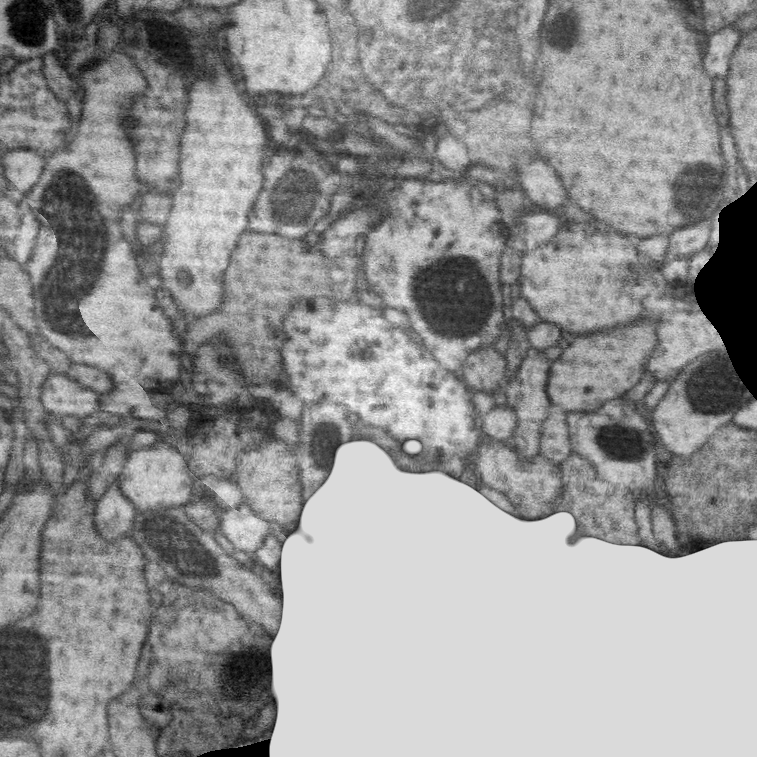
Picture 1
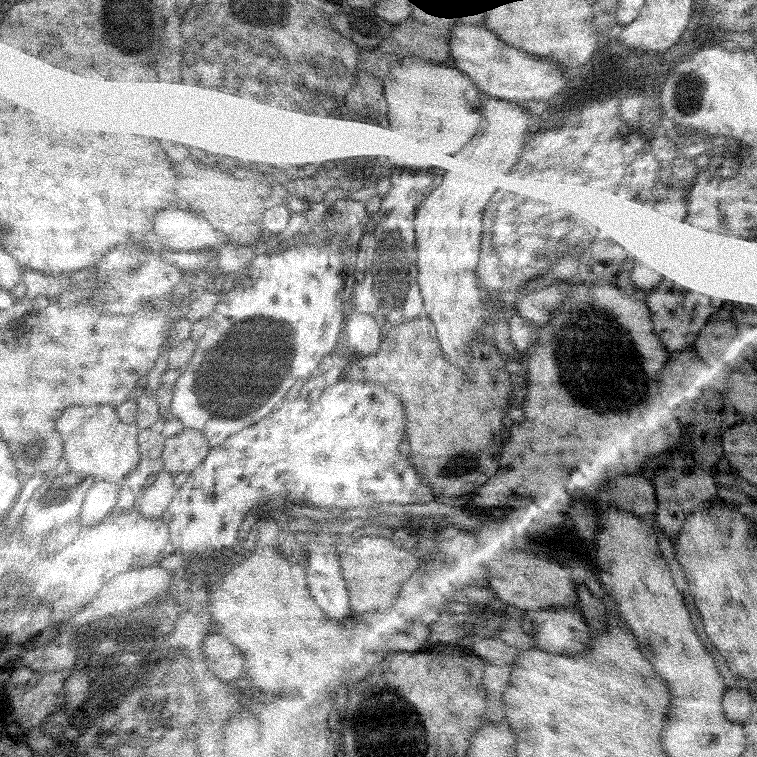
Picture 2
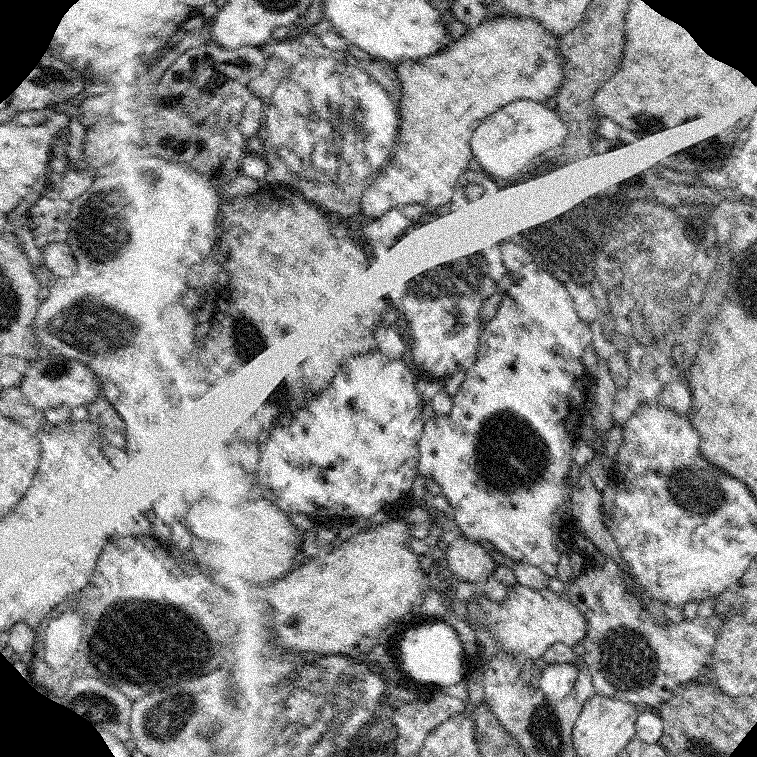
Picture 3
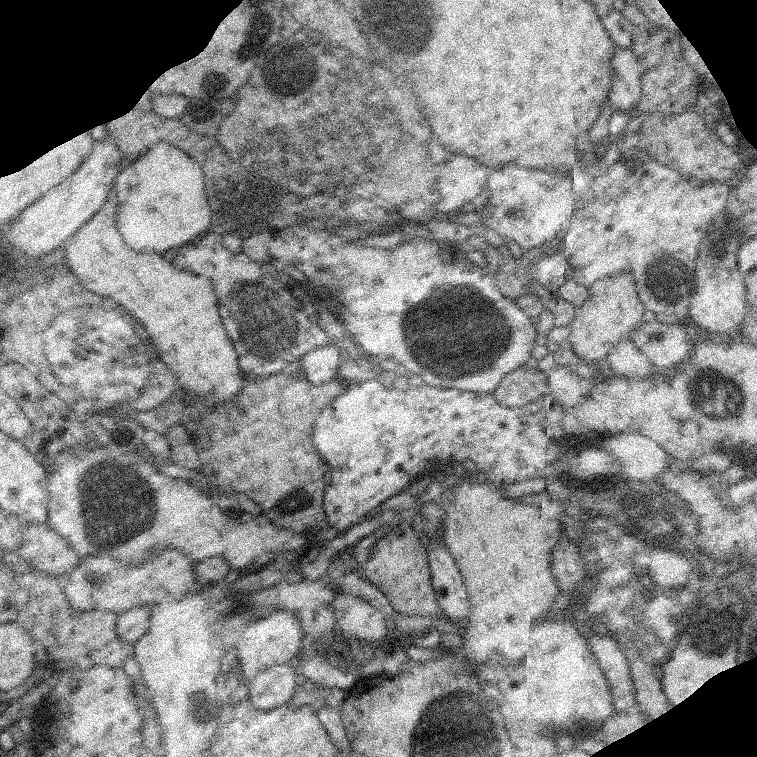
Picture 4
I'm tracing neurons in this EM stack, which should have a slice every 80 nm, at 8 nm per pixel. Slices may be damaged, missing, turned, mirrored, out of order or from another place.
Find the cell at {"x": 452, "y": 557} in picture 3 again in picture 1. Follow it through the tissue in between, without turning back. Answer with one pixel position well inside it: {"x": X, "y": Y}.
{"x": 485, "y": 370}

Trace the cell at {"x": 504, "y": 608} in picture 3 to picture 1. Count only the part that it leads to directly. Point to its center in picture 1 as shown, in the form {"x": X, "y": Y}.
{"x": 609, "y": 363}

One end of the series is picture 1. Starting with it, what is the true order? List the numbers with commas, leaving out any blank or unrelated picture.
1, 2, 4, 3

